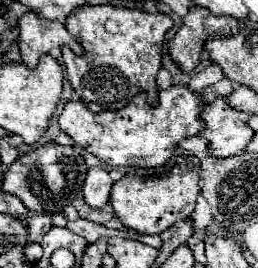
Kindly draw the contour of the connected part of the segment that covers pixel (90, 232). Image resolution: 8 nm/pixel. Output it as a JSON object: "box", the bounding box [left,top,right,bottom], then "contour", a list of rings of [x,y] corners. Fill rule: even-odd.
{"box":[67,217,121,243],"contour":[[[81,217],[75,219],[75,221],[67,221],[67,227],[73,233],[85,237],[89,243],[95,241],[95,239],[99,239],[99,237],[119,237],[121,235],[121,231],[117,231],[117,229],[107,229],[105,225],[99,225],[99,223],[81,219]]]}

